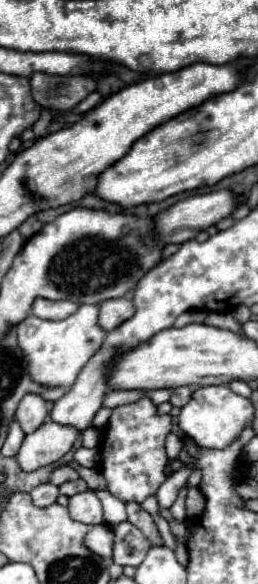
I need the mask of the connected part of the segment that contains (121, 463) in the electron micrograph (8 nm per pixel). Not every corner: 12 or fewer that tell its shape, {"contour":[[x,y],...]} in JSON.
{"contour":[[150,397],[112,409],[108,491],[142,503],[166,481],[172,415]]}

